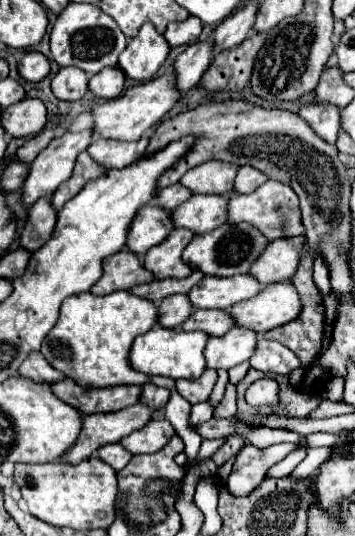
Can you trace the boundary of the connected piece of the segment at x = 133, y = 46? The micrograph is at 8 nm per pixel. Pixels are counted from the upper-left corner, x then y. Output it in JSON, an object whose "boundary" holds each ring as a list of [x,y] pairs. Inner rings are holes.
{"boundary":[[[147,22],[141,26],[139,34],[129,40],[125,52],[121,54],[119,66],[129,78],[137,82],[147,82],[163,66],[167,54],[169,54],[167,40],[153,28],[153,24]]]}

